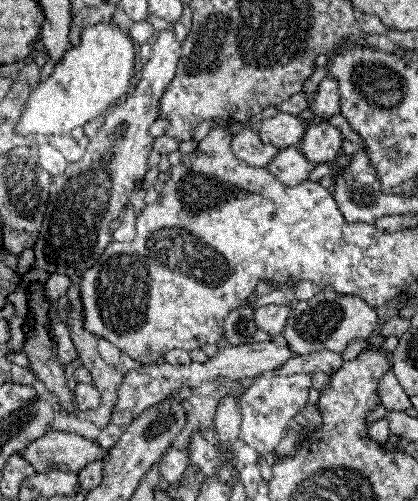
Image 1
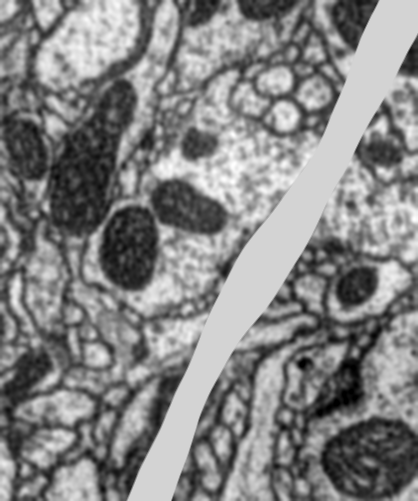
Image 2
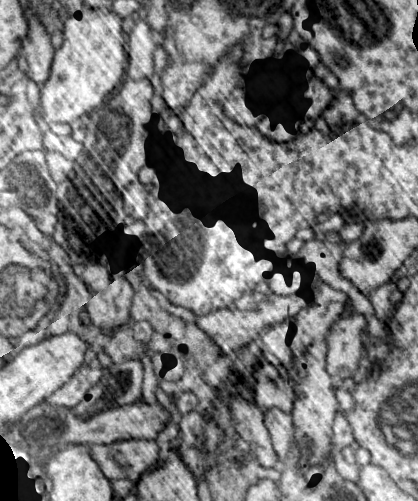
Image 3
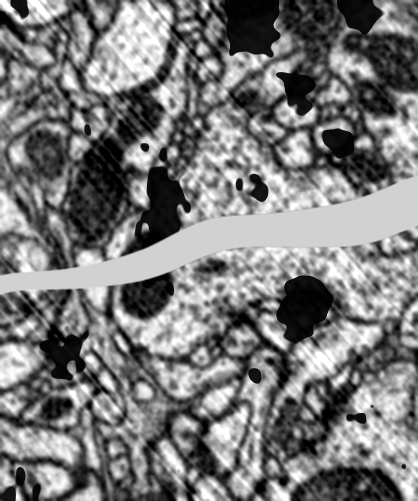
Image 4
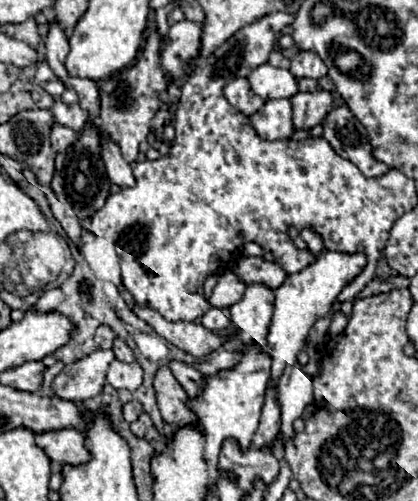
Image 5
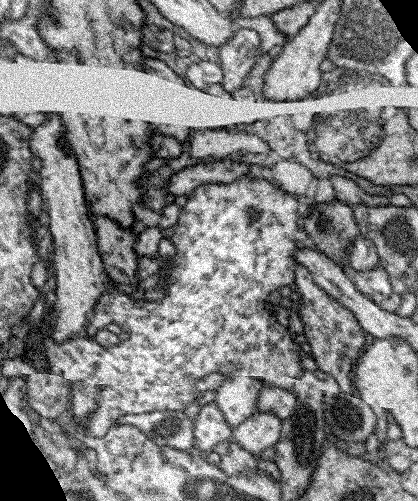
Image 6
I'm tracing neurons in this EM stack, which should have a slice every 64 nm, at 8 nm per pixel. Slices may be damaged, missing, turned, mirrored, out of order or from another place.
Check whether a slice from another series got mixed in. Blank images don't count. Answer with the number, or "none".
none

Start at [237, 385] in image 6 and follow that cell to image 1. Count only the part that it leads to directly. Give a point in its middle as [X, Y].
[291, 167]

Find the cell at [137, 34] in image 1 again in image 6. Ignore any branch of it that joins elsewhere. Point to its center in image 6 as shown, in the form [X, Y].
[398, 457]

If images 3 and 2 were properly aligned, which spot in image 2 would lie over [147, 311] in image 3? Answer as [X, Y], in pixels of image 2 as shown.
[83, 300]

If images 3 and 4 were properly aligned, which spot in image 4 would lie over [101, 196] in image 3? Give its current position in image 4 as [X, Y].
[112, 181]

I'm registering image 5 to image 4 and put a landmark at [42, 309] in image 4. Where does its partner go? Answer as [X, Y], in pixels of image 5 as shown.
[52, 287]

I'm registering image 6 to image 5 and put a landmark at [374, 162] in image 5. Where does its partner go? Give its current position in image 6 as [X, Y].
[127, 426]

